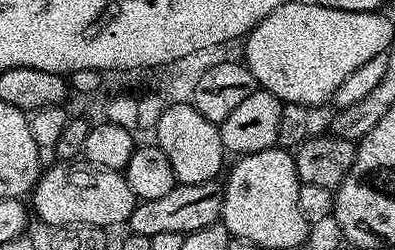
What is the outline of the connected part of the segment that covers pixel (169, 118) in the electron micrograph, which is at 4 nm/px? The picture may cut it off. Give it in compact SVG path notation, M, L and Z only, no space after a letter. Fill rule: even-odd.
M192 103L168 105L158 117L156 144L164 151L164 155L168 155L175 182L191 185L215 180L219 176L217 173L223 172L222 160L228 157L226 148L222 146L221 128L215 122L204 119L204 115L200 115Z

